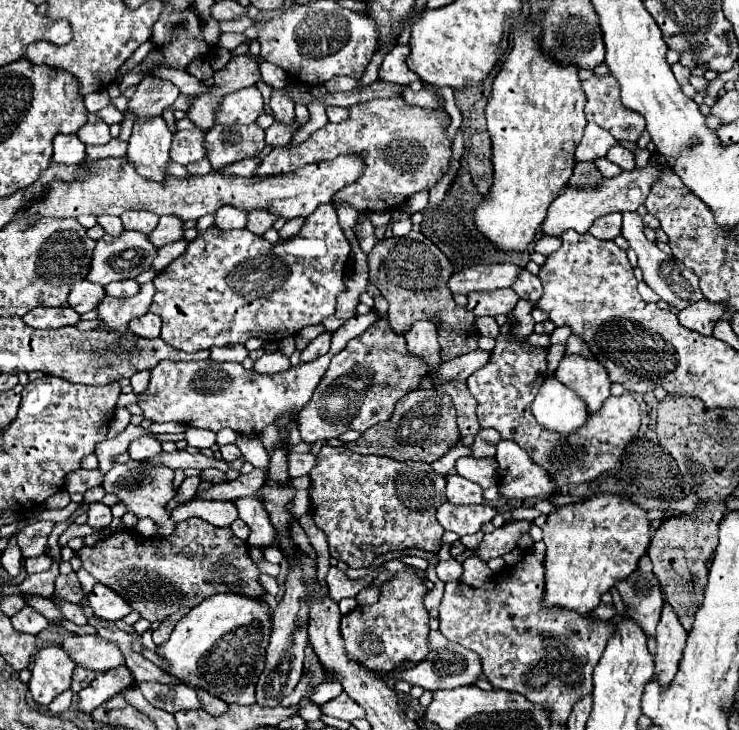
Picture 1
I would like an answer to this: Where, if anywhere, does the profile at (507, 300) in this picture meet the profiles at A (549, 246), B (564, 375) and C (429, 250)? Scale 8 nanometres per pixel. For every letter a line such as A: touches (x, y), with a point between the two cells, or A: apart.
A: apart
B: apart
C: touches (470, 312)

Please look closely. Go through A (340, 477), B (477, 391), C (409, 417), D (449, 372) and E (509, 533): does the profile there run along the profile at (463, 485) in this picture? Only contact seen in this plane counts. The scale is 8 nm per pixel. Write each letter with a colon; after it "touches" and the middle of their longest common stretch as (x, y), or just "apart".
A: touches (445, 489)
B: apart
C: apart
D: apart
E: apart

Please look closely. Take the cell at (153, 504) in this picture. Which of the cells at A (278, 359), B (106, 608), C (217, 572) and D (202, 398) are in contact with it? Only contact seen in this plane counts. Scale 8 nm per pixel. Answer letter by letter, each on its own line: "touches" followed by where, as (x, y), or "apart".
A: apart
B: apart
C: touches (169, 536)
D: apart

